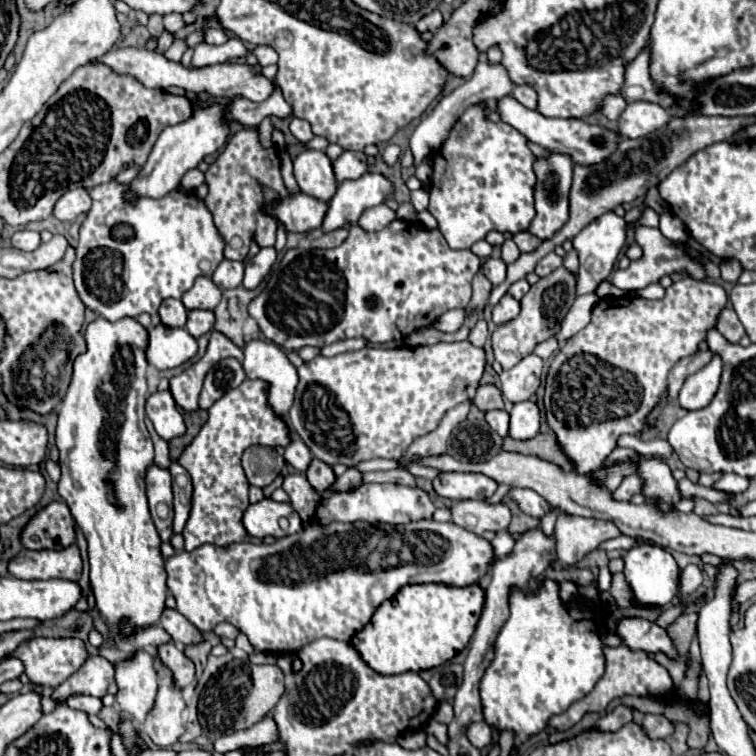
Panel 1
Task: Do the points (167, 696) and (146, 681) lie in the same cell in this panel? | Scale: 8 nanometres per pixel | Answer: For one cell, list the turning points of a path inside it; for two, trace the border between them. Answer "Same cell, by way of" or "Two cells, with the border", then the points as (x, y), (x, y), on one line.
Two cells, with the border (140, 727), (145, 723), (145, 720), (147, 719), (149, 712), (153, 710), (154, 703), (157, 699), (158, 674), (154, 665), (155, 659)

